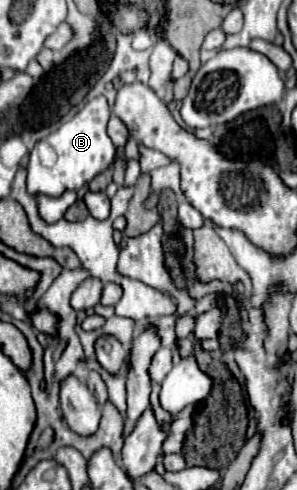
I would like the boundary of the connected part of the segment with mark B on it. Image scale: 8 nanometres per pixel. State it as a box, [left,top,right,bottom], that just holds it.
[28,97,116,197]

